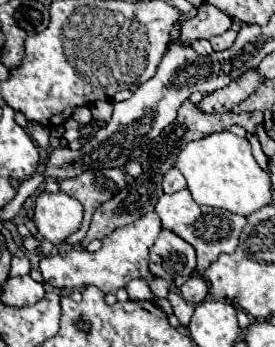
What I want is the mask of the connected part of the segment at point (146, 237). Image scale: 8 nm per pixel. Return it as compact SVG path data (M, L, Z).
M149 211L141 219L137 219L133 225L115 229L111 235L103 239L103 247L97 253L89 253L85 249L73 249L65 255L51 255L43 257L39 263L39 271L45 277L45 283L53 287L69 287L79 289L81 285L95 285L103 293L117 293L117 289L123 289L131 279L143 279L149 277L149 249L159 237L161 231L161 219L155 211Z

